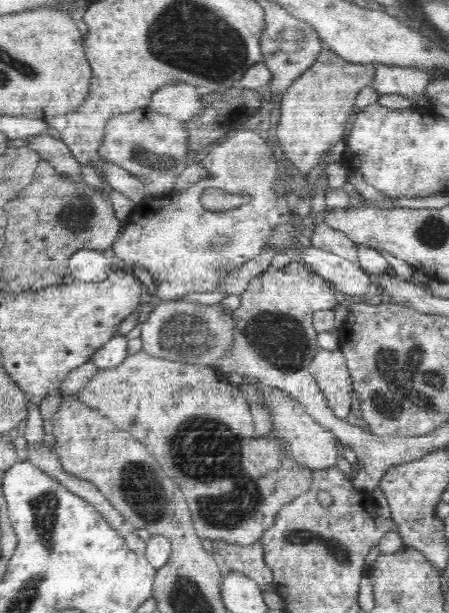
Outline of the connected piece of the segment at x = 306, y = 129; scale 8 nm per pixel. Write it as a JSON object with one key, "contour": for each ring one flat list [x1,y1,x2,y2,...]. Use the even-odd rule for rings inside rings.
{"contour":[[323,49,313,67,309,67,309,71,303,72,295,79,282,95,279,105,279,121,275,125,279,140,277,143,282,148,285,159,289,159,293,167,297,171,301,171,300,174,304,176,304,179,311,169,315,169,317,165,322,163,322,159,329,149,339,145,338,142,344,137,346,123,353,111,357,95,361,89,372,85,375,69,376,65,350,63,339,57,333,50]]}

